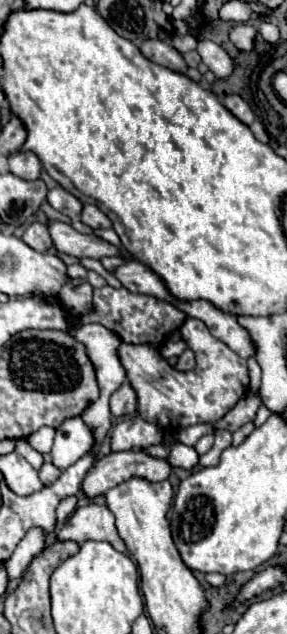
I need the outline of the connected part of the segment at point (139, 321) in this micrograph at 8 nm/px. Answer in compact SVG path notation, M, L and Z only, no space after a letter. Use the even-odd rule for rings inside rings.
M103 286L103 288L95 288L93 290L93 304L95 310L91 314L81 316L81 322L99 322L105 328L109 328L111 332L115 332L121 340L131 342L131 344L155 344L161 346L165 340L165 334L169 330L173 330L175 326L181 326L183 320L187 318L181 310L177 310L173 304L167 304L163 300L157 300L153 296L145 296L145 294L133 294L127 288L111 288L111 286ZM153 318L157 320L155 328L153 328Z

